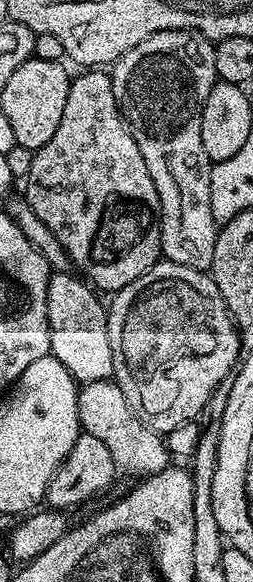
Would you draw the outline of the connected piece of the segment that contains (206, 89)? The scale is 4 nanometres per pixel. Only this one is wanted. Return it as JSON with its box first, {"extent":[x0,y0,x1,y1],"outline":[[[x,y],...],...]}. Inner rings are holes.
{"extent":[111,29,219,271],"outline":[[[192,29],[159,31],[114,61],[111,76],[119,111],[135,143],[139,143],[143,163],[147,163],[147,171],[151,171],[151,183],[155,183],[155,191],[159,195],[161,252],[164,260],[208,271],[215,255],[219,223],[211,211],[211,162],[207,151],[203,151],[203,103],[207,95],[211,95],[211,87],[218,82],[215,44]]]}

